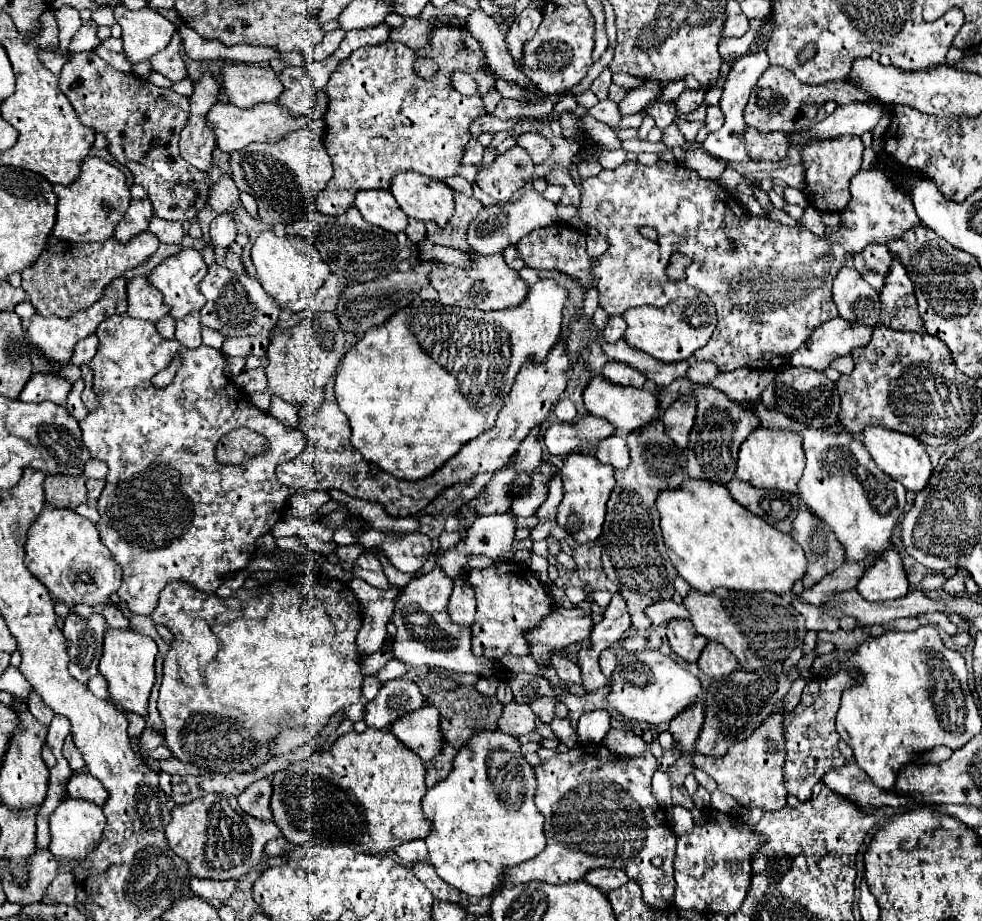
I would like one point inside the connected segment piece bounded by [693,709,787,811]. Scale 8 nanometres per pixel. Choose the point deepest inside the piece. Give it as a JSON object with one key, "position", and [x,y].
{"position":[752,771]}

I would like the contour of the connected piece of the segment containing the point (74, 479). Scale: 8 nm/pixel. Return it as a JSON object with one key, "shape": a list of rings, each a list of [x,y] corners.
{"shape":[[[47,475],[45,477],[45,499],[49,507],[75,509],[85,499],[85,475]]]}

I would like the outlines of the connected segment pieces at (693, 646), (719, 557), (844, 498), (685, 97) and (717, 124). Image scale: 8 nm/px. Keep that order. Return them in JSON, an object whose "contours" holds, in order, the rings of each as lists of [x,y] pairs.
{"contours":[[[[671,619],[667,623],[667,639],[671,649],[685,661],[695,663],[703,651],[707,639],[699,635],[689,619]]],[[[691,479],[683,481],[683,487],[667,489],[659,493],[655,507],[661,517],[663,541],[667,547],[667,555],[677,569],[677,573],[697,591],[711,593],[715,587],[725,587],[733,591],[773,591],[777,595],[789,593],[795,581],[803,579],[807,569],[807,559],[799,543],[791,539],[771,525],[767,525],[757,515],[751,515],[745,507],[735,503],[729,495],[727,487],[721,483],[711,483],[707,479]]],[[[805,429],[803,431],[803,451],[807,457],[807,467],[799,481],[799,497],[803,499],[803,505],[835,533],[835,537],[839,539],[839,543],[845,549],[845,561],[853,563],[853,561],[863,561],[867,555],[875,557],[873,565],[867,567],[863,577],[859,579],[859,583],[855,587],[857,593],[863,599],[873,601],[873,603],[905,597],[909,581],[907,581],[907,573],[903,567],[903,559],[891,541],[893,529],[897,525],[897,517],[899,517],[899,513],[903,513],[903,507],[905,507],[905,487],[901,483],[893,481],[889,475],[885,475],[873,463],[871,455],[863,447],[863,443],[859,439],[855,439],[853,435],[849,435],[847,431],[831,433],[831,431],[823,431],[823,429]]],[[[685,89],[679,95],[679,99],[675,101],[675,107],[681,109],[683,113],[689,113],[689,111],[697,109],[703,103],[703,95],[705,95],[703,89]]],[[[719,105],[715,107],[707,107],[707,119],[705,119],[705,125],[707,129],[713,133],[713,131],[719,131],[723,127],[723,121],[725,121],[725,115],[723,111],[719,109]]]]}

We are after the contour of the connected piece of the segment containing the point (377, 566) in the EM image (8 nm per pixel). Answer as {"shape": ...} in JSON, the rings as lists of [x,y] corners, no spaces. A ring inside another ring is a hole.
{"shape":[[[363,553],[355,565],[353,565],[353,571],[351,571],[353,577],[359,577],[363,581],[367,581],[369,585],[373,587],[379,587],[379,589],[387,589],[389,587],[389,579],[385,577],[383,569],[381,569],[381,563],[371,555],[371,553]]]}

